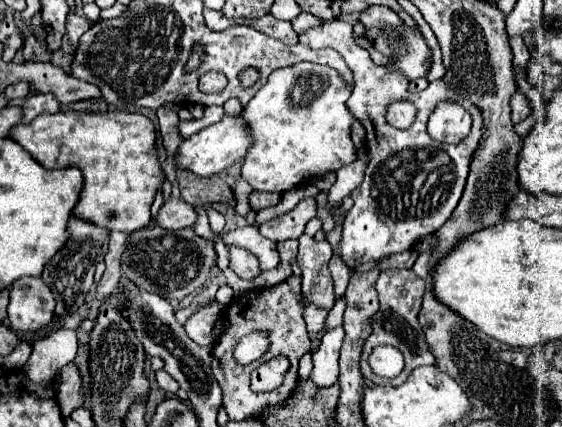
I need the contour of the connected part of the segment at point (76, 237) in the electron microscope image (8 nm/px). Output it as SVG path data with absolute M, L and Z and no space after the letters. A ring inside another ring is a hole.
M71 218L69 220L69 238L67 242L59 248L59 252L45 264L41 278L45 280L45 284L49 284L55 300L57 300L57 308L55 314L65 318L71 312L75 312L77 308L83 306L85 302L85 294L91 290L93 286L93 274L95 274L95 266L99 260L103 260L103 256L107 254L107 246L109 246L109 232L105 228L97 228L85 220L77 220Z

